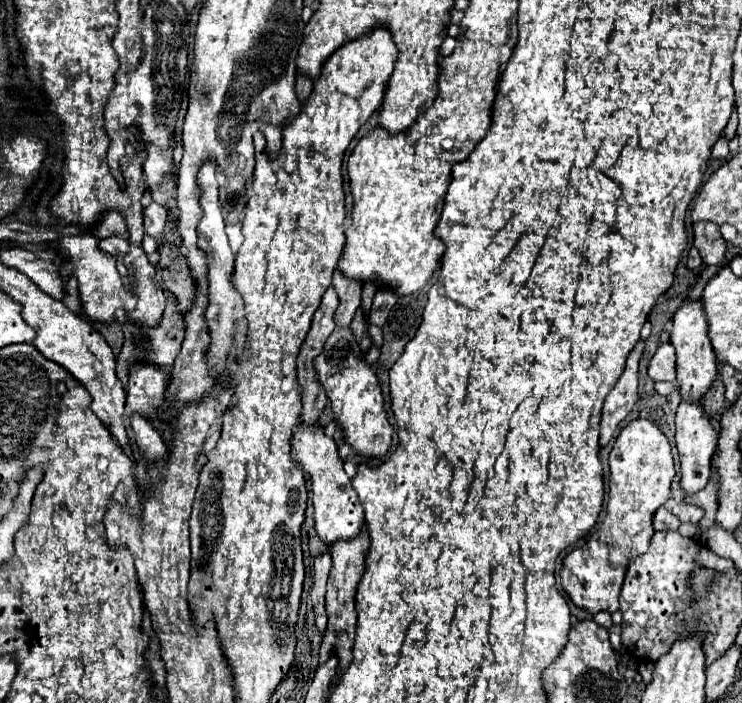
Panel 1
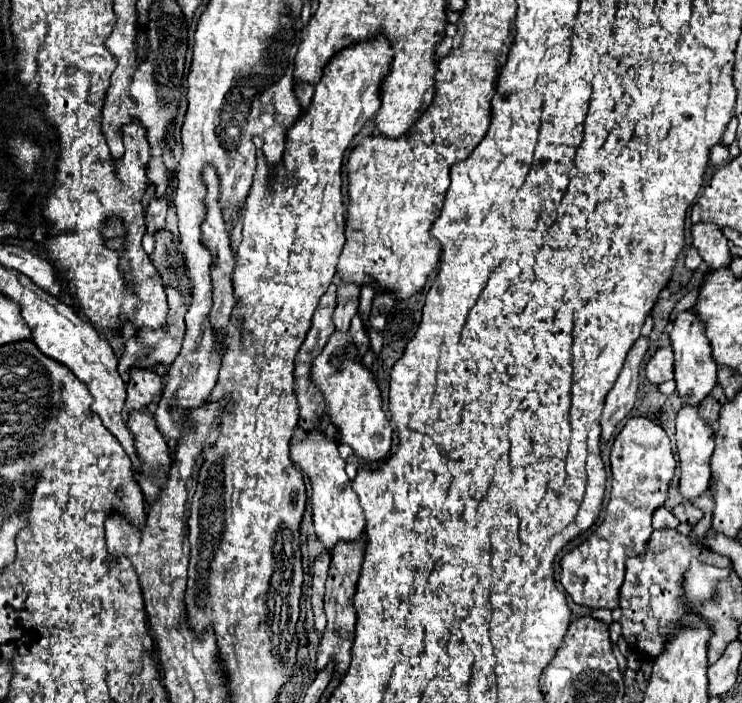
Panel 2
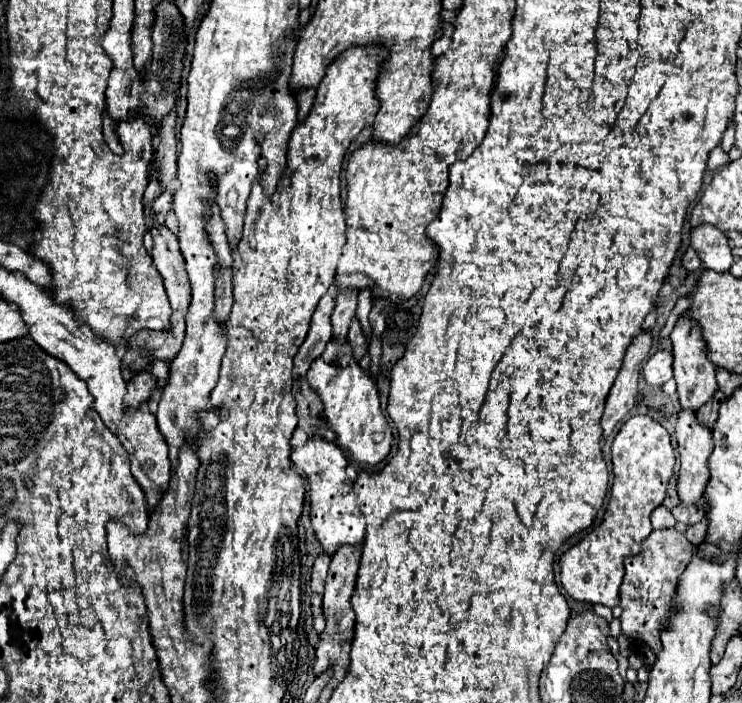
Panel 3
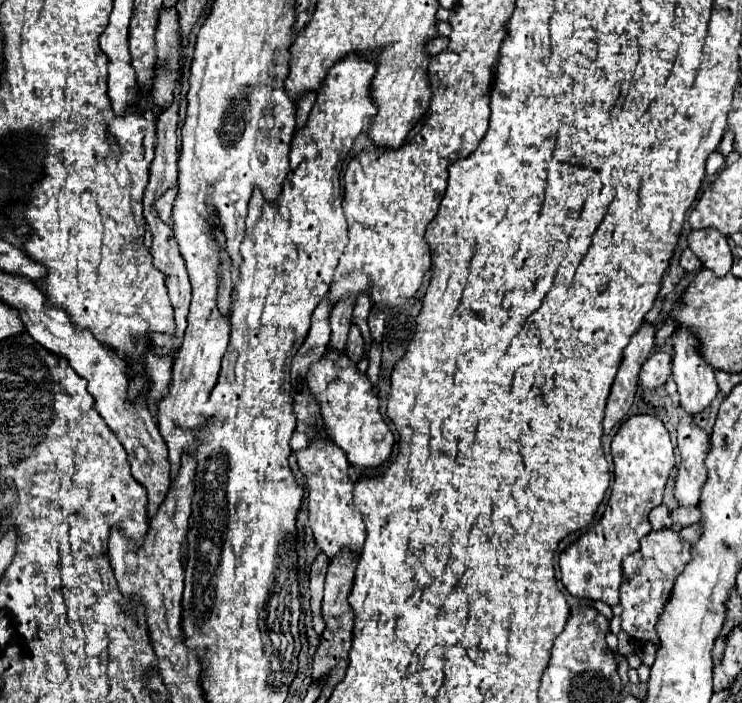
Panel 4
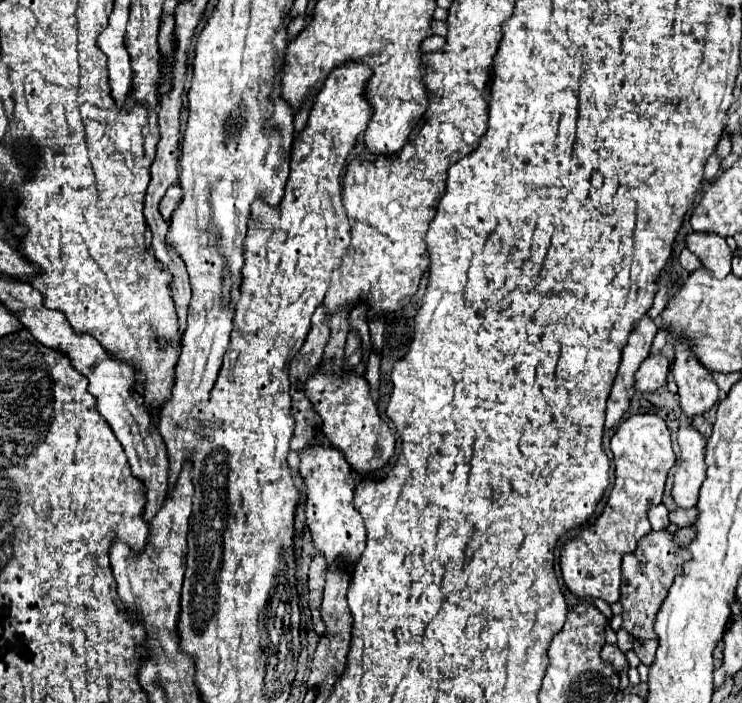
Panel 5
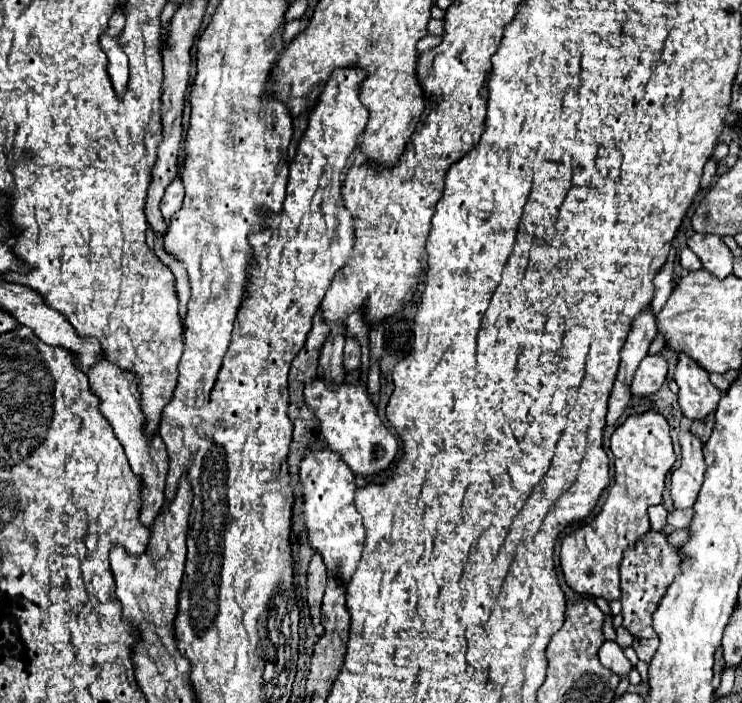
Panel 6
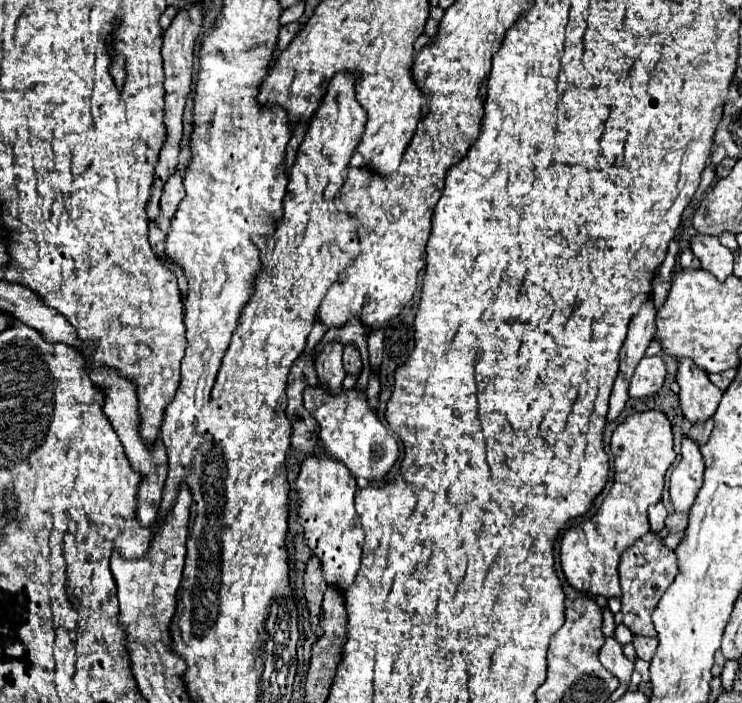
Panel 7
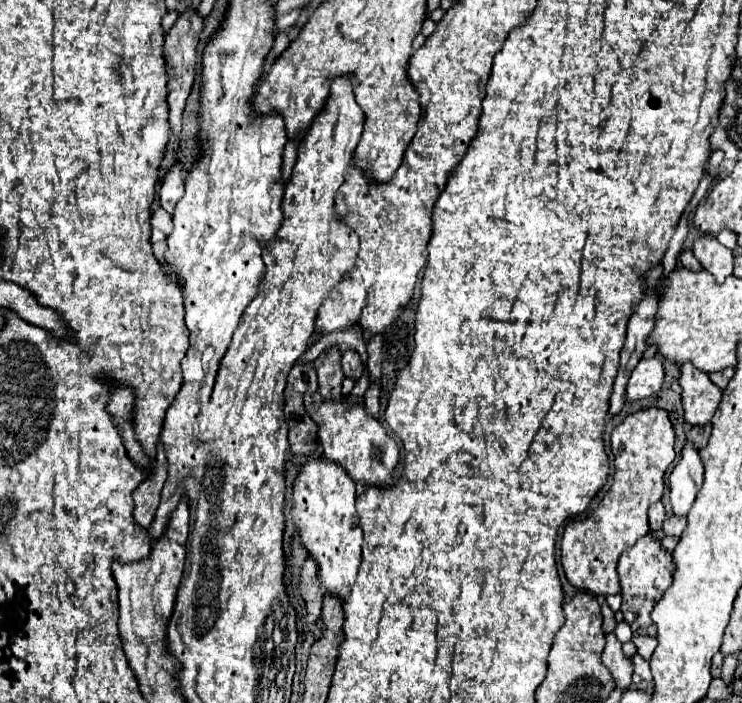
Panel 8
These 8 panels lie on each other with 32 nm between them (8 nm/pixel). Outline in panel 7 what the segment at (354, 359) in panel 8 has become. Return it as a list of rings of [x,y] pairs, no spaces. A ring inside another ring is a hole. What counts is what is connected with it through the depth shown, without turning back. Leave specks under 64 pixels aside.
[[[346,346],[344,348],[344,370],[348,376],[358,376],[362,370],[362,362],[360,362],[360,352],[354,346]]]

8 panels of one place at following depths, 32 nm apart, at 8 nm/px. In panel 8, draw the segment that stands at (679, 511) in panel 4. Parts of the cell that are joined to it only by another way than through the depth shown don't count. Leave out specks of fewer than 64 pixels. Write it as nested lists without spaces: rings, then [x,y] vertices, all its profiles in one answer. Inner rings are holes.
[[[670,516],[664,520],[664,534],[666,536],[674,536],[674,538],[680,538],[682,536],[682,530],[686,528],[686,518],[678,518],[678,516]]]

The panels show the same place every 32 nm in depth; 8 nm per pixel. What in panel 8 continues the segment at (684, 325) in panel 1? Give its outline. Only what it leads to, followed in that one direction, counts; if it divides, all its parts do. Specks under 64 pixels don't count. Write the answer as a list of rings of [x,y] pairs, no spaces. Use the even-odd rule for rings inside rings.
[[[684,364],[680,370],[678,382],[682,386],[684,418],[690,426],[706,426],[718,408],[722,390],[708,378],[708,374],[692,364]]]

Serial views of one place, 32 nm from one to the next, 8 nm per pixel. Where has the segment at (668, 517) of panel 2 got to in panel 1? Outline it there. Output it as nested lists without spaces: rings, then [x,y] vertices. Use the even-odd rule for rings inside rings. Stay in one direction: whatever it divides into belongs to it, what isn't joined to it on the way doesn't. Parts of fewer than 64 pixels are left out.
[[[660,506],[652,518],[652,524],[654,524],[654,530],[678,530],[680,520],[672,512],[668,512],[664,506]]]

